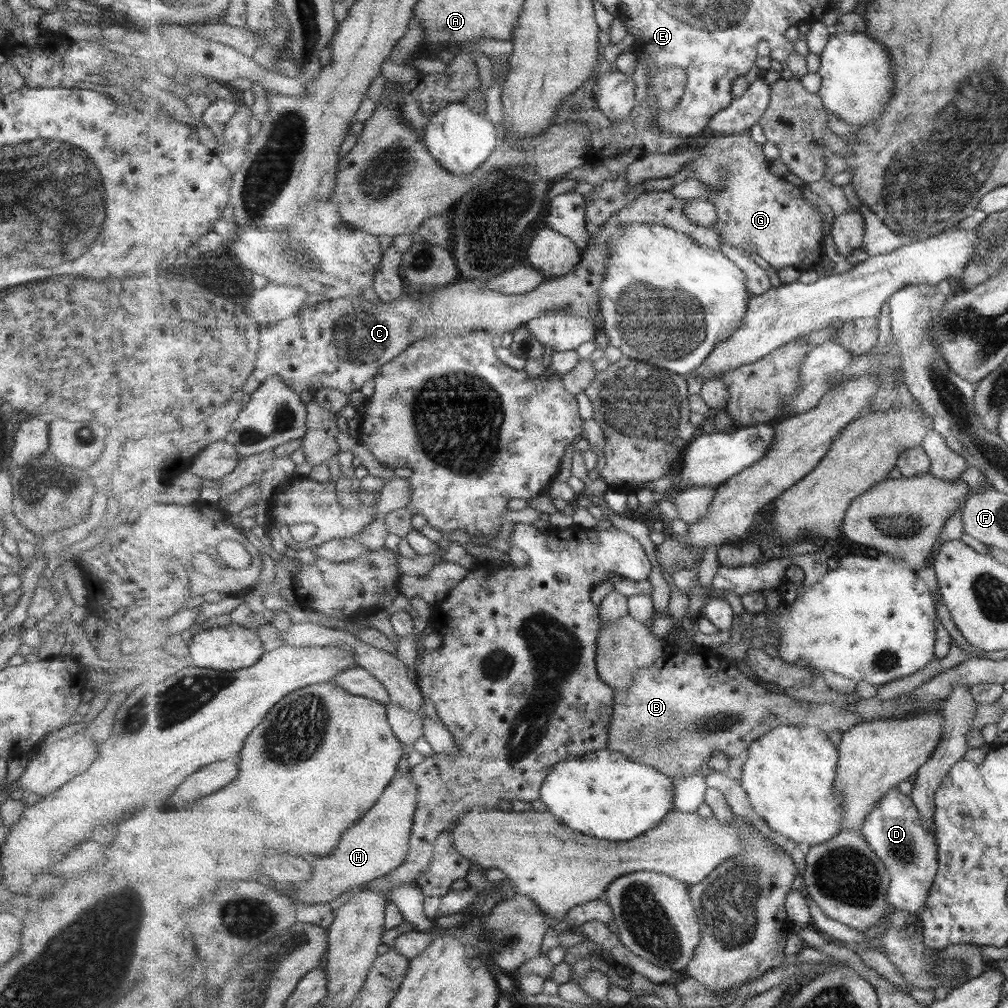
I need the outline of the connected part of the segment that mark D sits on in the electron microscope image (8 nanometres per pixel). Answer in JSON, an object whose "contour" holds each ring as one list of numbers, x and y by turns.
{"contour":[[898,788,891,789,879,802,862,825,863,837,873,851,885,862,891,873,889,903,895,911,919,914,928,902,937,877,937,840,924,825,920,810,910,795,903,795]]}

